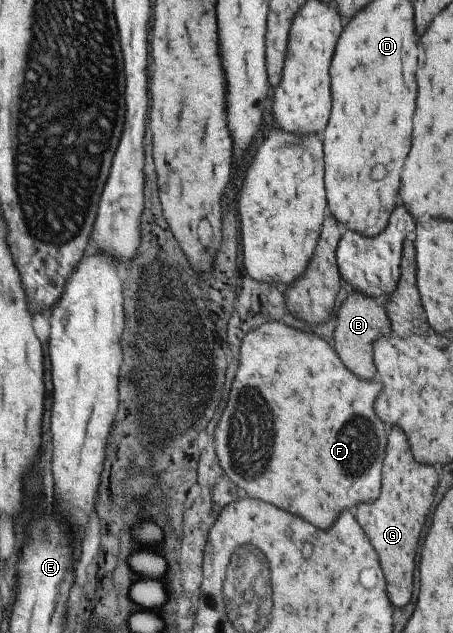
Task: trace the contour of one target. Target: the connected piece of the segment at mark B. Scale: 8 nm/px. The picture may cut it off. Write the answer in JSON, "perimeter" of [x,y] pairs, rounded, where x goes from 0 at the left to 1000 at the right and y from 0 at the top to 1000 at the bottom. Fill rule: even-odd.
{"perimeter":[[[768,458],[764,472],[748,485],[740,521],[735,521],[735,540],[740,556],[757,578],[784,591],[797,600],[819,600],[828,591],[821,566],[821,540],[843,537],[863,524],[861,509],[841,477],[804,464]]]}

